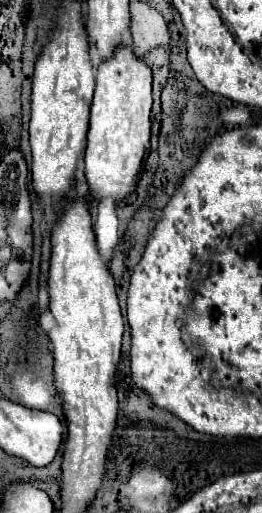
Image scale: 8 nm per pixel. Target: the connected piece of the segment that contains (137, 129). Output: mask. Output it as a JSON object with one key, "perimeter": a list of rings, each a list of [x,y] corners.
{"perimeter":[[[121,44],[109,60],[97,66],[97,86],[91,102],[87,146],[85,146],[85,178],[91,194],[97,198],[123,200],[135,190],[143,170],[145,152],[151,136],[151,68],[137,58],[133,48]]]}

